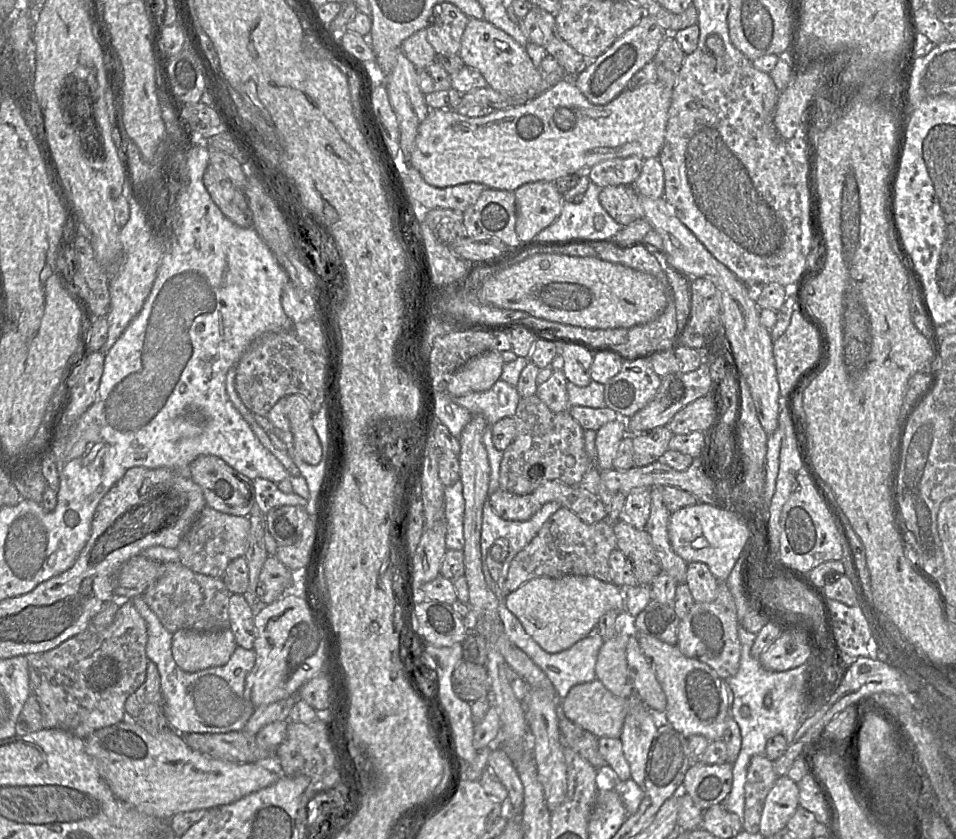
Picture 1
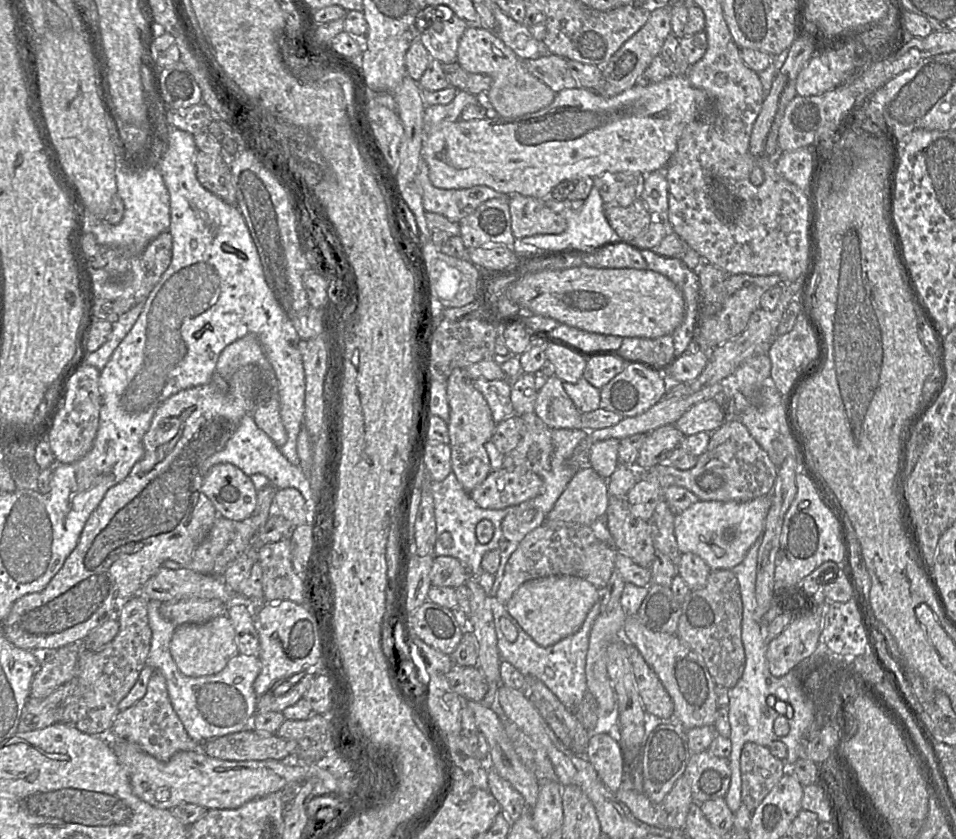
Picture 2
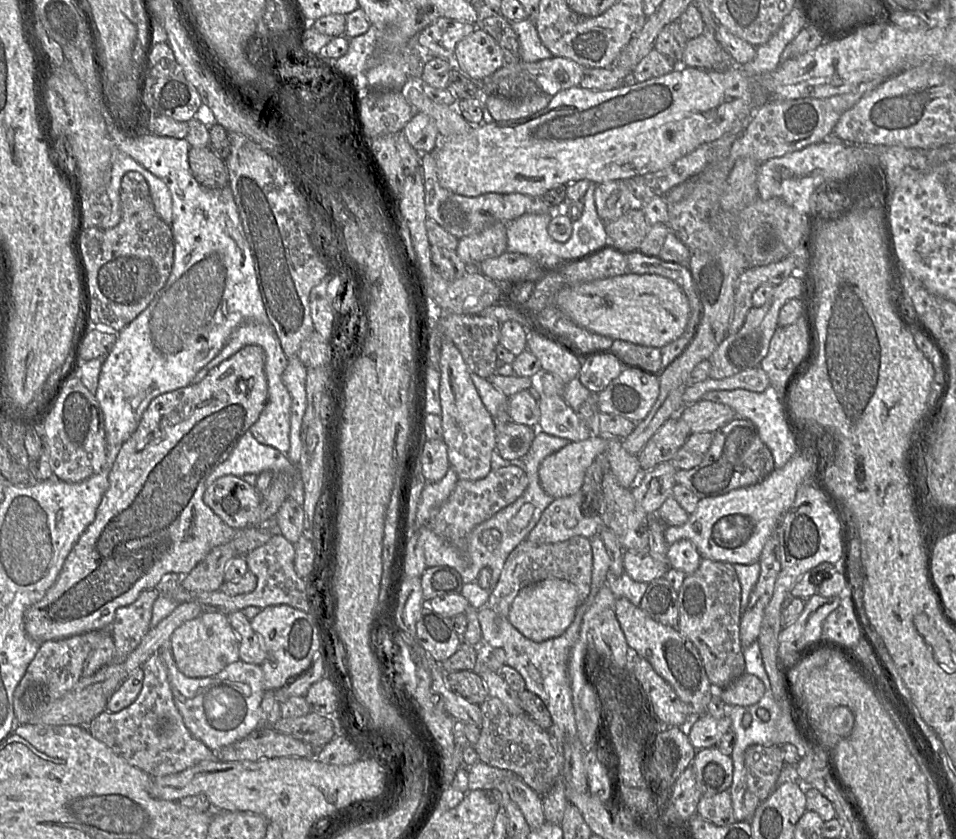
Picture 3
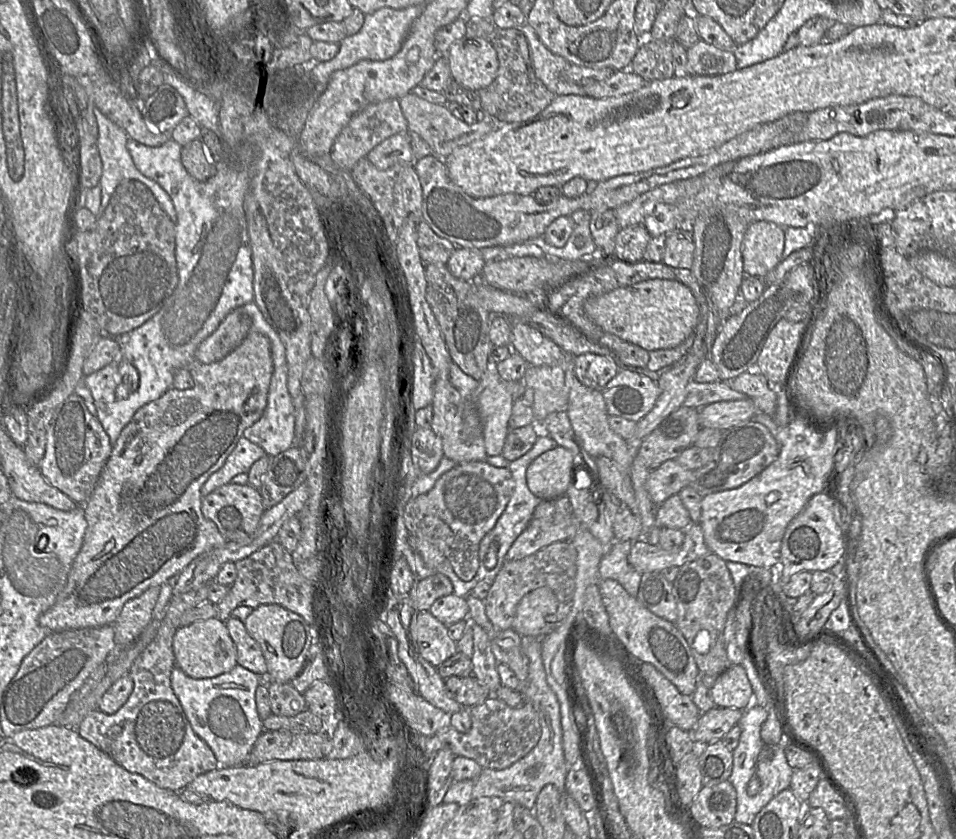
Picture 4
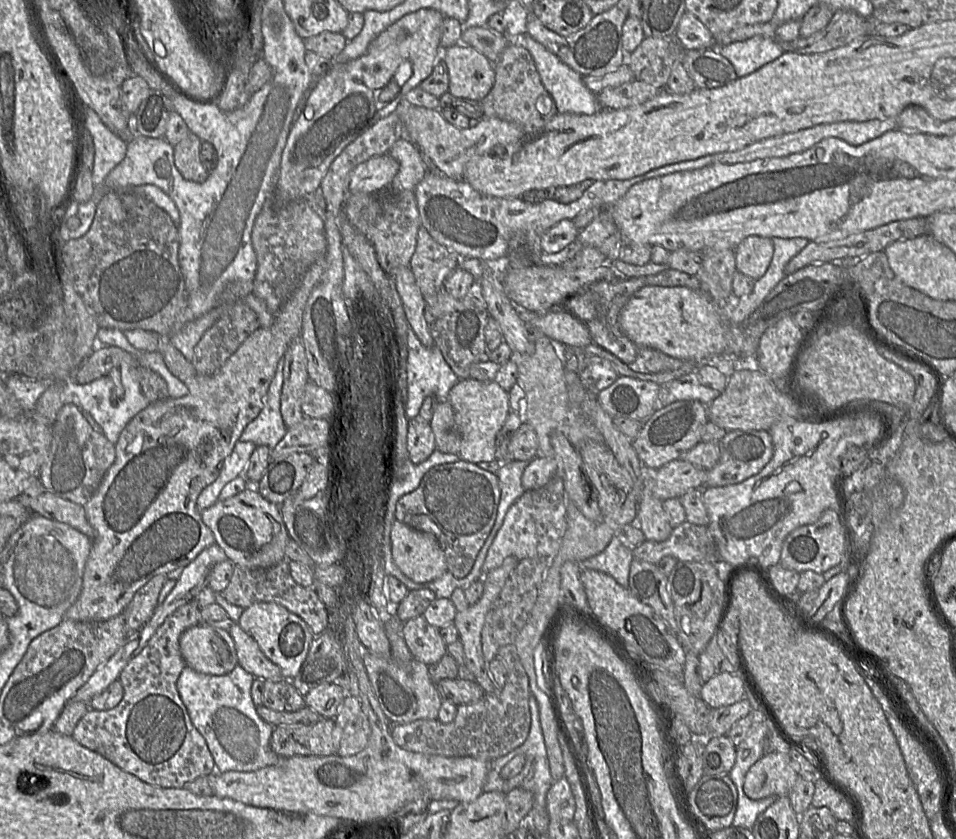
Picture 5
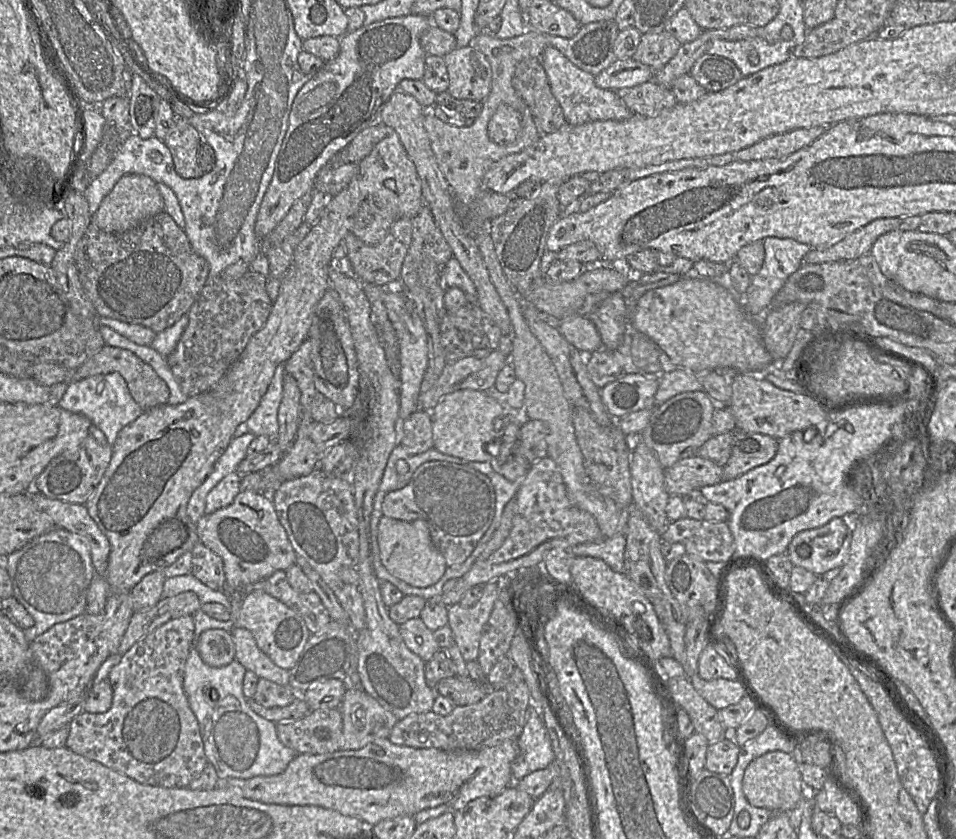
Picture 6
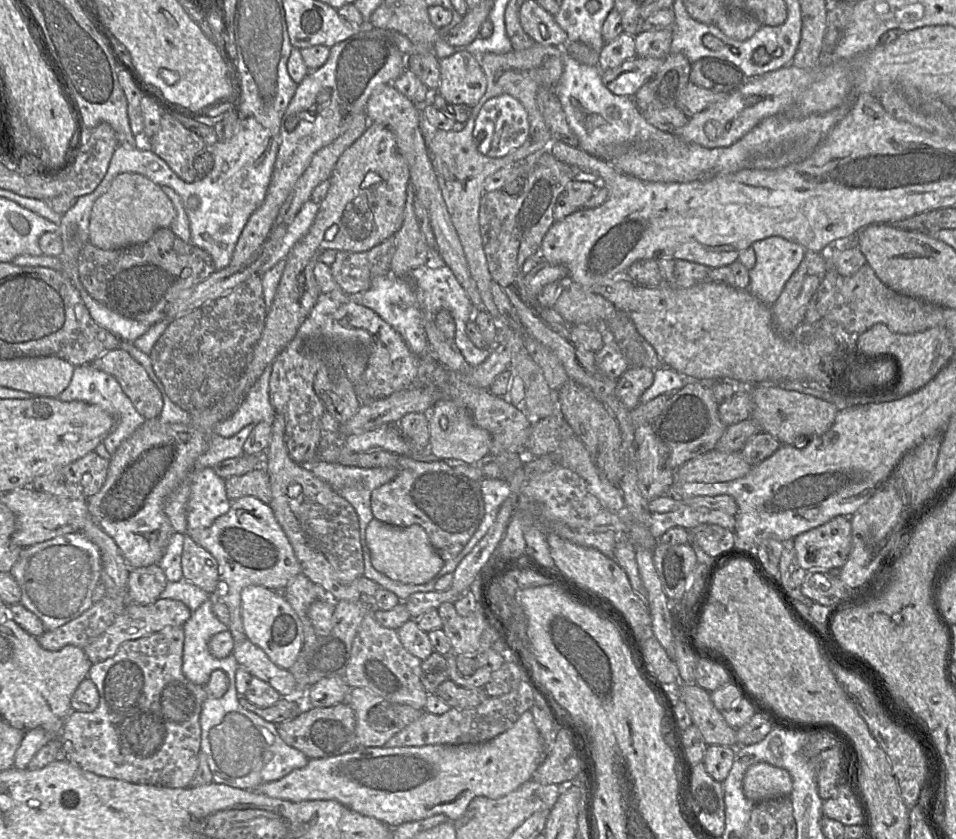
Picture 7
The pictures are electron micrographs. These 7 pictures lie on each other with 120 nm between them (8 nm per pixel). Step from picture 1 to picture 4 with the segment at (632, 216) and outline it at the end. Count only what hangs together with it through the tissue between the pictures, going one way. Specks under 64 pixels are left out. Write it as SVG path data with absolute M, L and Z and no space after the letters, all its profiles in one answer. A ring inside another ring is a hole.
M643 224L620 229L615 238L616 258L629 263L643 260L651 235Z

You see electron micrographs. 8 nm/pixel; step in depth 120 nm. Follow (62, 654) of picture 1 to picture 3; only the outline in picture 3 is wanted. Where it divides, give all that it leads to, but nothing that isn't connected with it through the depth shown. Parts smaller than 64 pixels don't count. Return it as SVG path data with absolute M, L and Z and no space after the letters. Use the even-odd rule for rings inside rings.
M159 588L144 590L131 604L119 608L109 627L114 640L112 662L122 662L140 644L151 628L152 610Z

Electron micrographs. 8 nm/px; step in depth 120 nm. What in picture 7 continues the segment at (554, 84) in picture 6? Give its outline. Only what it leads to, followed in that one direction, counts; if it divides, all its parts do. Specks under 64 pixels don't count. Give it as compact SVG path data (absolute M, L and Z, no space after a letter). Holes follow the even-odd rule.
M563 52L563 73L554 86L567 121L579 139L579 147L590 154L611 164L621 173L646 182L687 183L704 180L718 174L731 174L744 169L774 170L796 164L808 158L823 142L834 126L851 109L853 99L825 113L813 114L803 118L788 118L773 115L763 119L734 144L722 148L704 148L688 143L677 134L657 129L649 124L636 106L632 97L613 94L602 82L602 72L597 66L582 64Z

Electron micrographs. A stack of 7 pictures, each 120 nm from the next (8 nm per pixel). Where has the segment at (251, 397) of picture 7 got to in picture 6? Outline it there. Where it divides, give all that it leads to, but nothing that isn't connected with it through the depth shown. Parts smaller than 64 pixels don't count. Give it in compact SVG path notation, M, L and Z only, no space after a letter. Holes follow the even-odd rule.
M285 363L277 366L271 383L262 397L258 407L251 416L239 424L233 434L238 438L246 433L254 436L265 435L274 440L277 438L278 410L283 397L283 378L285 376Z

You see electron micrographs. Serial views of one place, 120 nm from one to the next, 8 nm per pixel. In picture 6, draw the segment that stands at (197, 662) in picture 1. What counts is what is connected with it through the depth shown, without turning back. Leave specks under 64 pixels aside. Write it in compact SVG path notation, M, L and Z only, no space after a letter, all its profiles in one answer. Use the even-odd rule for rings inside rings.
M223 629L203 631L196 641L202 660L211 667L222 667L235 659L235 643L232 634Z

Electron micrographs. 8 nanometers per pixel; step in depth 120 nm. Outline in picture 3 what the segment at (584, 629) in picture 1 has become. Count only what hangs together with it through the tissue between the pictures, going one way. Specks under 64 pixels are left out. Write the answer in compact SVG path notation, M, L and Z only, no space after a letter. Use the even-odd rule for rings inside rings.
M548 578L522 588L510 605L507 619L526 638L543 642L560 636L568 629L578 606L578 590L573 583Z

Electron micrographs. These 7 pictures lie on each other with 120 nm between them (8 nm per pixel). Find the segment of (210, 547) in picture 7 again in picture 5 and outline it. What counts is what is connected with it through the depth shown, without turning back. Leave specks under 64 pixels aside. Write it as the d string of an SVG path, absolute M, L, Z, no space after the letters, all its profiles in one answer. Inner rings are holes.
M248 481L245 490L202 510L201 518L213 532L215 544L223 549L233 565L270 567L286 558L285 548L290 536L280 513L280 505L266 500Z

